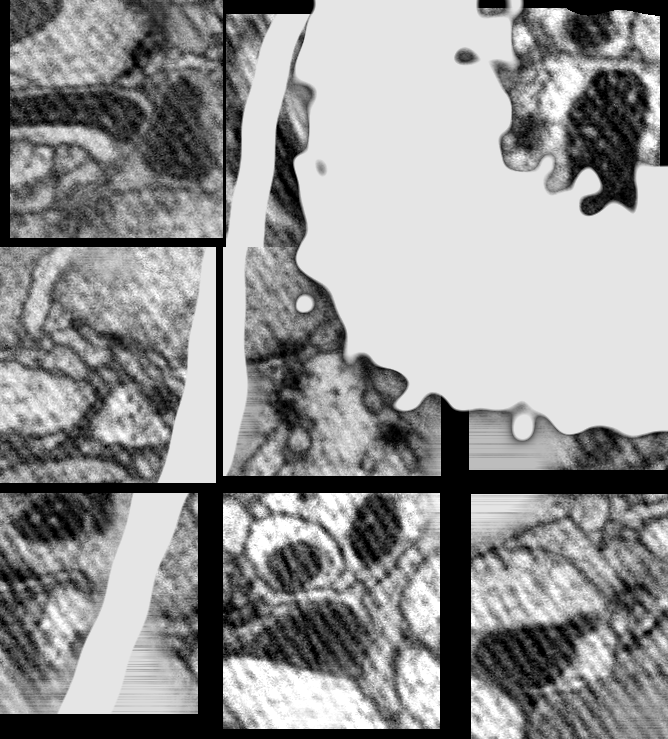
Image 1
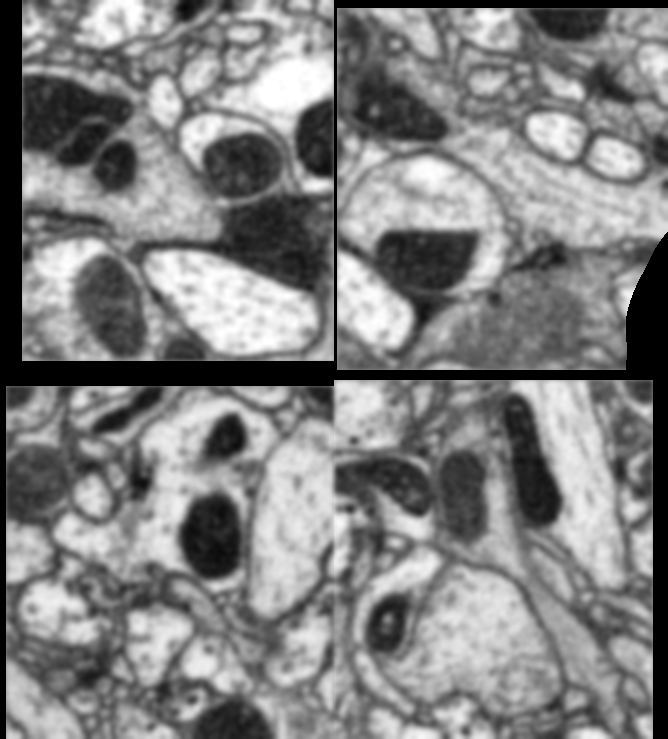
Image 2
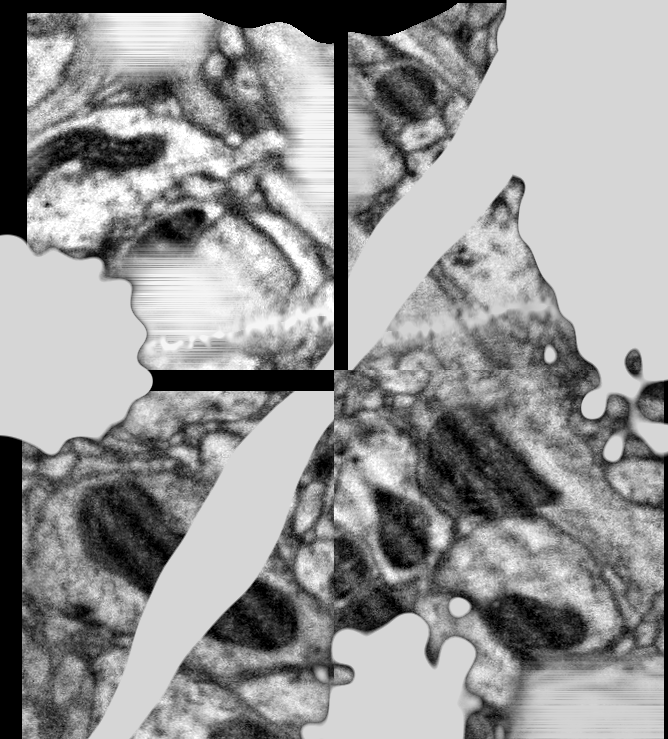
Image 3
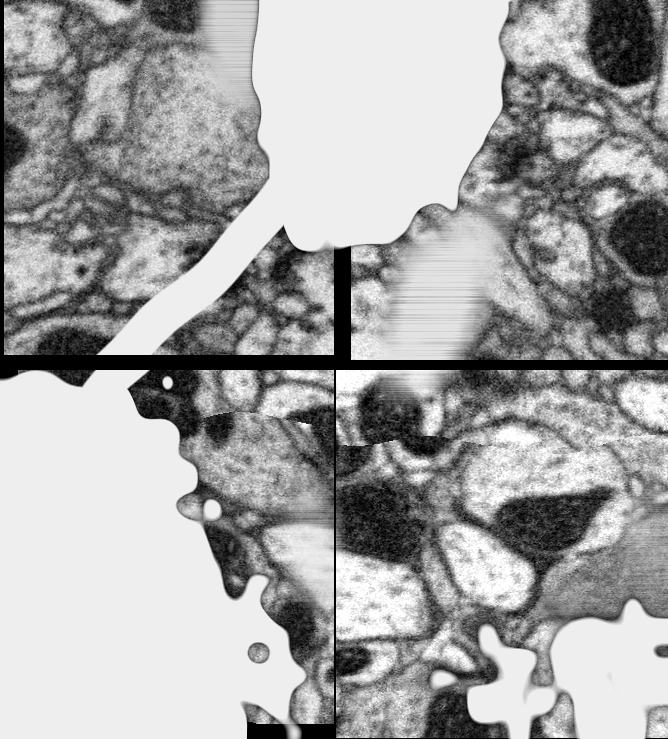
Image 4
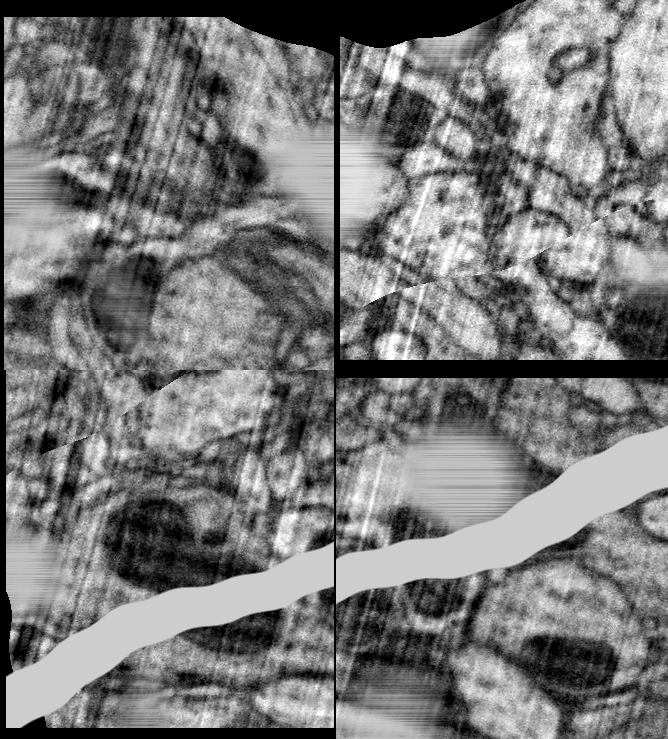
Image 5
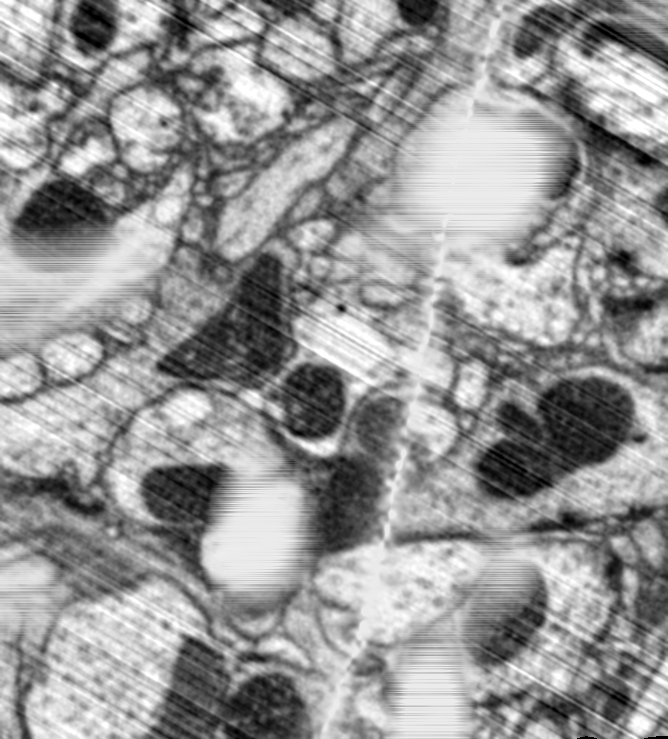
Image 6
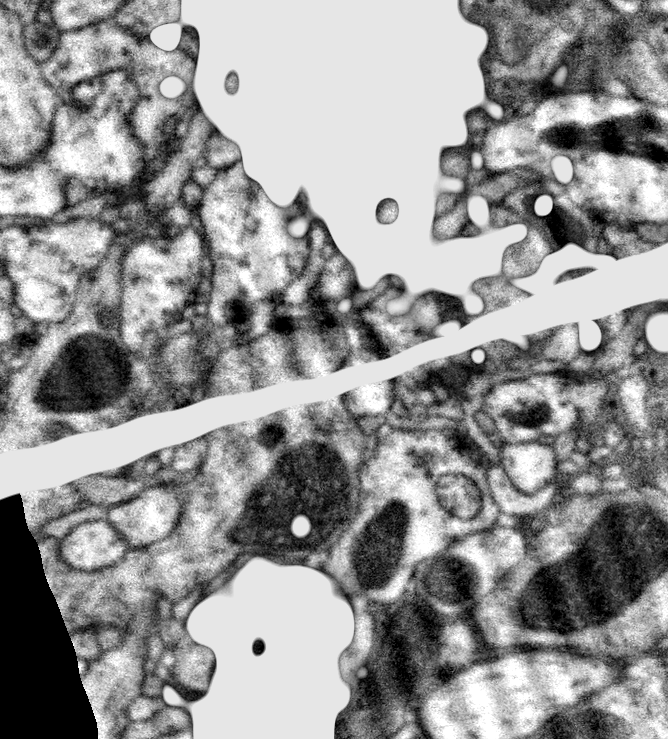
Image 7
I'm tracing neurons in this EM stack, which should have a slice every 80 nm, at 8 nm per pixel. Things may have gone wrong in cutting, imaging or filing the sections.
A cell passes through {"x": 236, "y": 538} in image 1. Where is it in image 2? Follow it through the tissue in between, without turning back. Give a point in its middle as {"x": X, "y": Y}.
{"x": 165, "y": 104}

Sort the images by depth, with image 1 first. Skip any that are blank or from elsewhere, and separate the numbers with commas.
1, 4, 2, 6, 5, 3, 7

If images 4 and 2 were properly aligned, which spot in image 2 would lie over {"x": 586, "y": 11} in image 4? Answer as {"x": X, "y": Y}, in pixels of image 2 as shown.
{"x": 175, "y": 504}

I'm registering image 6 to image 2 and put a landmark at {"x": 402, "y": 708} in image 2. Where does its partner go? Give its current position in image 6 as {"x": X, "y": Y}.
{"x": 534, "y": 247}

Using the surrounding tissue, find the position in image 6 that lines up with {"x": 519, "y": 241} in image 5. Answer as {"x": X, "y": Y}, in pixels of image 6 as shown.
{"x": 160, "y": 118}

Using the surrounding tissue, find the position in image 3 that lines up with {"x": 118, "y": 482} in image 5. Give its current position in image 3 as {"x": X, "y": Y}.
{"x": 87, "y": 456}

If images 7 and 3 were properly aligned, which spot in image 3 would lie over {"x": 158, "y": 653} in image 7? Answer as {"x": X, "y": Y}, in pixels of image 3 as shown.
{"x": 629, "y": 609}

